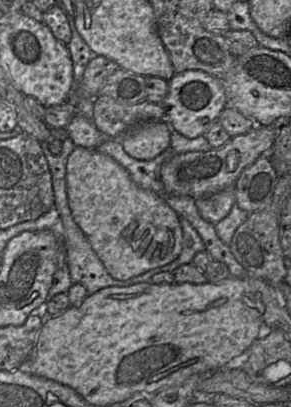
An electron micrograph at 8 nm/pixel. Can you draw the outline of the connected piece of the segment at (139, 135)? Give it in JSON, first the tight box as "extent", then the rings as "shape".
{"extent":[121,121,170,159],"shape":[[[163,121],[140,123],[121,137],[124,151],[136,159],[153,159],[170,146],[170,129]]]}

